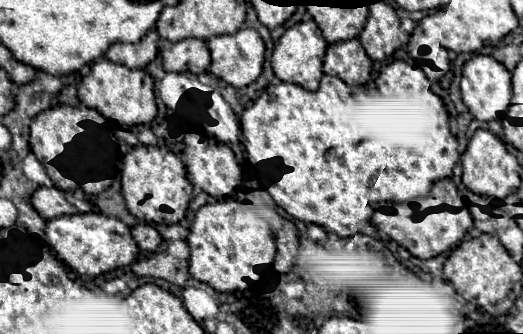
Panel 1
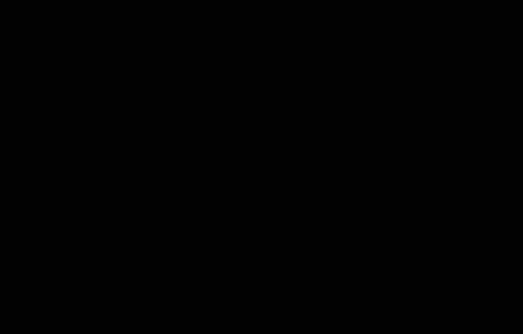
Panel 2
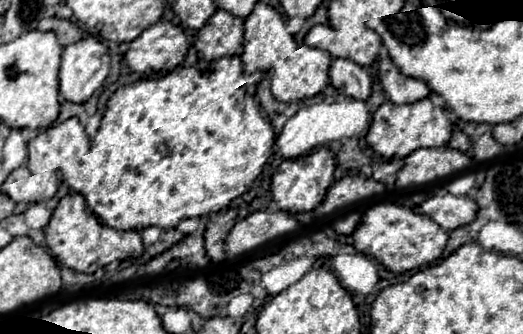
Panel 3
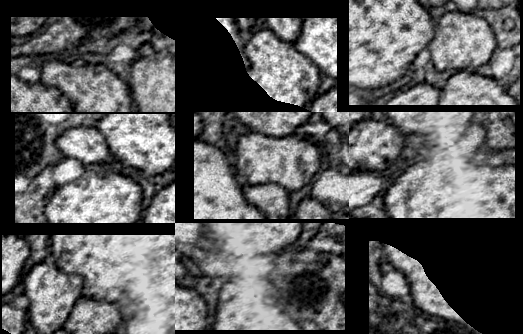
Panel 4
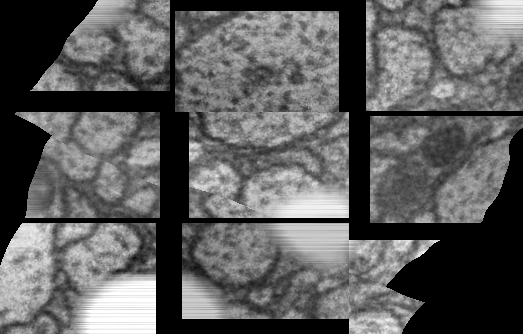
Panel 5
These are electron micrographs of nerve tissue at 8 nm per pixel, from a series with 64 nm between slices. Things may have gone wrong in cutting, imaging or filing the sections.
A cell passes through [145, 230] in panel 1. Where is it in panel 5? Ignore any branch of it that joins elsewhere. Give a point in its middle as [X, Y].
[262, 298]

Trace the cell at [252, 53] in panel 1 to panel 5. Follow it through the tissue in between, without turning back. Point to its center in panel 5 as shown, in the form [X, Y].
[108, 121]

